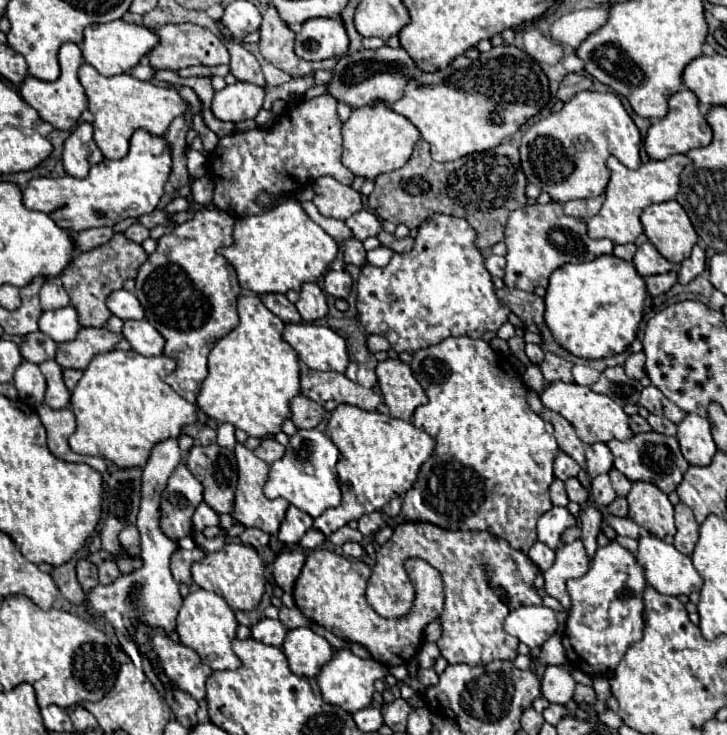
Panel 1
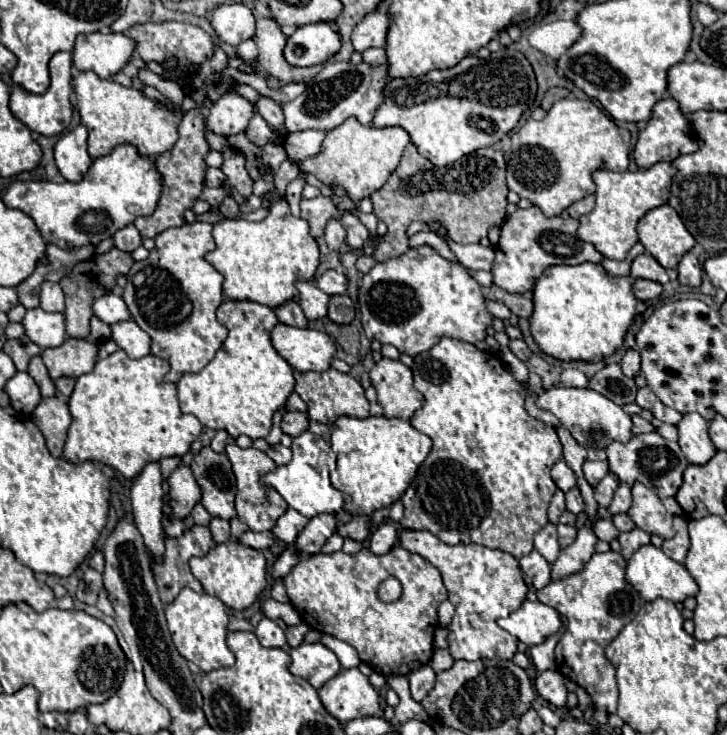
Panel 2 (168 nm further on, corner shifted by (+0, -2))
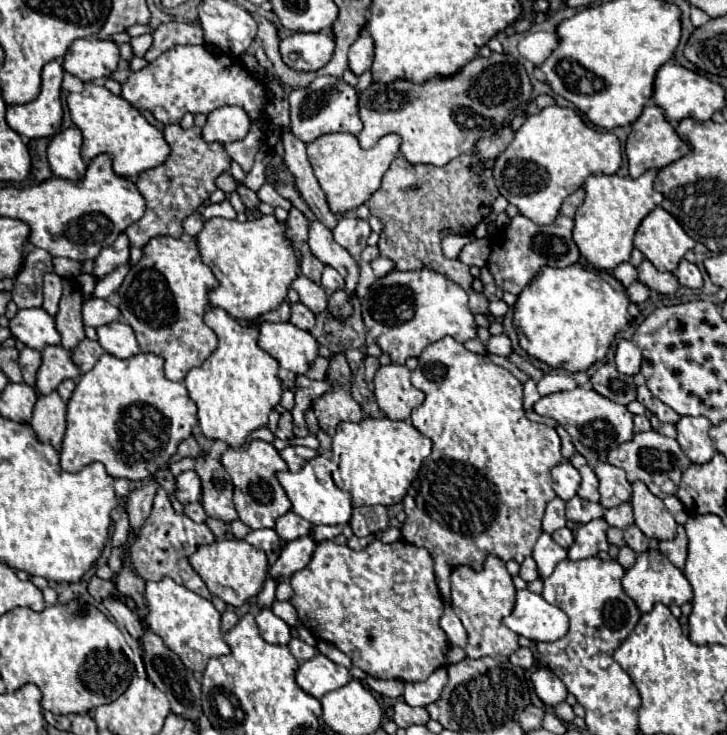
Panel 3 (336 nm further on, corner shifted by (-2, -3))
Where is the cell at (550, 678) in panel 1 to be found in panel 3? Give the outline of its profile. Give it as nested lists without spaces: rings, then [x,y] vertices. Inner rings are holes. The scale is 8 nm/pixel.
[[[537,669],[531,675],[531,683],[535,687],[535,693],[539,695],[539,699],[545,705],[559,705],[561,701],[565,701],[567,697],[567,687],[563,685],[563,681],[559,677],[555,677],[555,673],[551,673],[549,669]]]

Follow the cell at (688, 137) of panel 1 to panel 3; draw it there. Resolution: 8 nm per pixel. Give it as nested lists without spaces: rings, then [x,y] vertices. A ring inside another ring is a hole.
[[[649,103],[643,109],[643,115],[633,123],[633,131],[629,133],[629,139],[625,143],[625,153],[627,153],[627,163],[629,163],[629,175],[639,177],[647,169],[663,169],[665,165],[687,155],[689,145],[677,135],[675,127],[665,119],[665,111],[659,105]]]

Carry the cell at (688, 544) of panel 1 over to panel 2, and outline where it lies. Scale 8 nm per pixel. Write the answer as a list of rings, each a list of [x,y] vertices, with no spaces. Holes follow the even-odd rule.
[[[675,516],[673,520],[675,524],[675,536],[671,540],[663,540],[663,546],[661,550],[673,558],[675,562],[683,564],[685,562],[685,556],[687,556],[687,550],[689,550],[689,532],[687,532],[687,520],[681,518],[681,516]]]

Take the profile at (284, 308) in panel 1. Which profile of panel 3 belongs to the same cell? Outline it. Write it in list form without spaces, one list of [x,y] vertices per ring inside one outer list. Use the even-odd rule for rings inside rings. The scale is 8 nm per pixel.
[[[293,303],[291,305],[291,319],[289,319],[295,327],[299,327],[299,329],[305,329],[305,331],[309,331],[309,329],[313,329],[313,325],[315,325],[315,315],[303,305],[303,303]]]

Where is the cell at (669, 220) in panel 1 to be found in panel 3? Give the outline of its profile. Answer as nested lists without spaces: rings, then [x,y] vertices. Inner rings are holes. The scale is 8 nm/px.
[[[657,207],[637,227],[635,247],[659,271],[675,273],[685,253],[695,247],[695,241],[683,231],[671,213]]]

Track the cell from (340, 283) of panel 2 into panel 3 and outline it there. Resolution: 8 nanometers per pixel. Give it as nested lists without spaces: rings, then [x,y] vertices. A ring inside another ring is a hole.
[[[325,267],[323,277],[321,277],[321,287],[323,287],[325,291],[335,293],[335,291],[339,291],[339,289],[345,289],[345,281],[343,281],[343,277],[341,277],[333,267]]]

